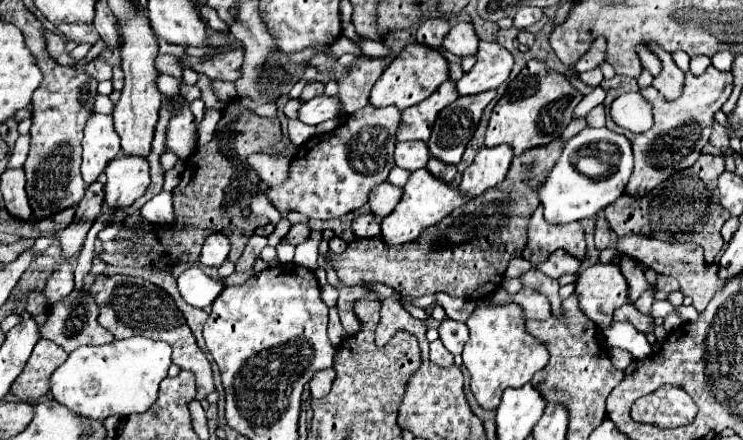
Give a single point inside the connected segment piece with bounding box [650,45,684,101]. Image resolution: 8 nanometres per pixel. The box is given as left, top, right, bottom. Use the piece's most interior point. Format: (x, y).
(670, 82)

